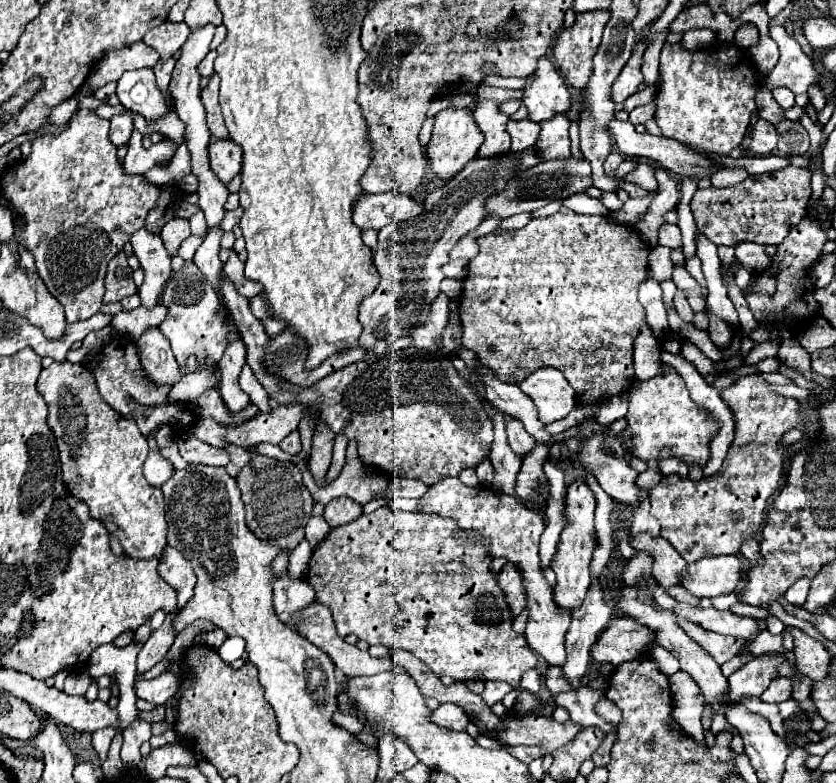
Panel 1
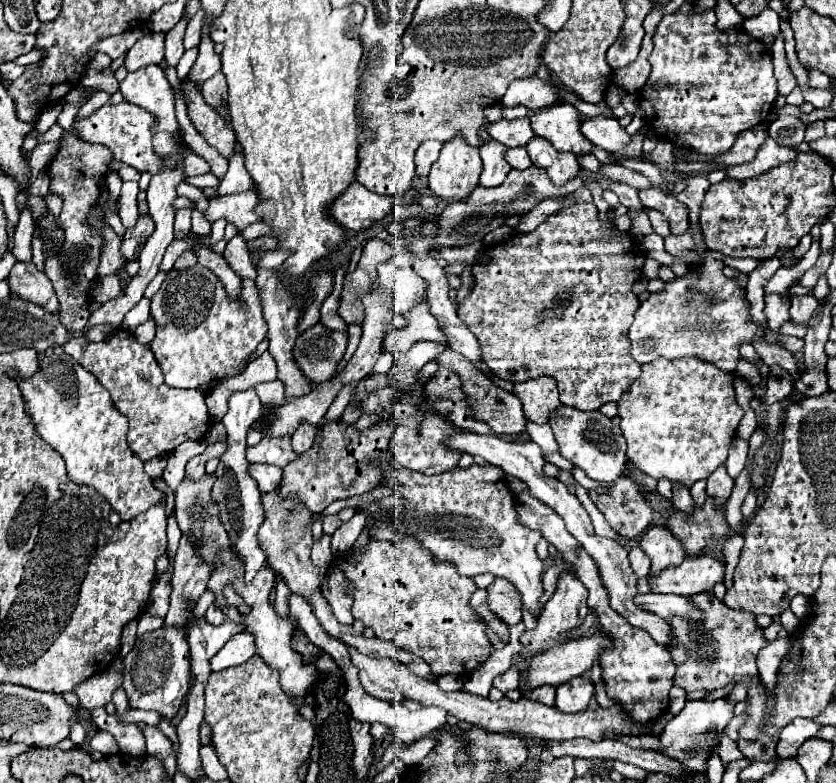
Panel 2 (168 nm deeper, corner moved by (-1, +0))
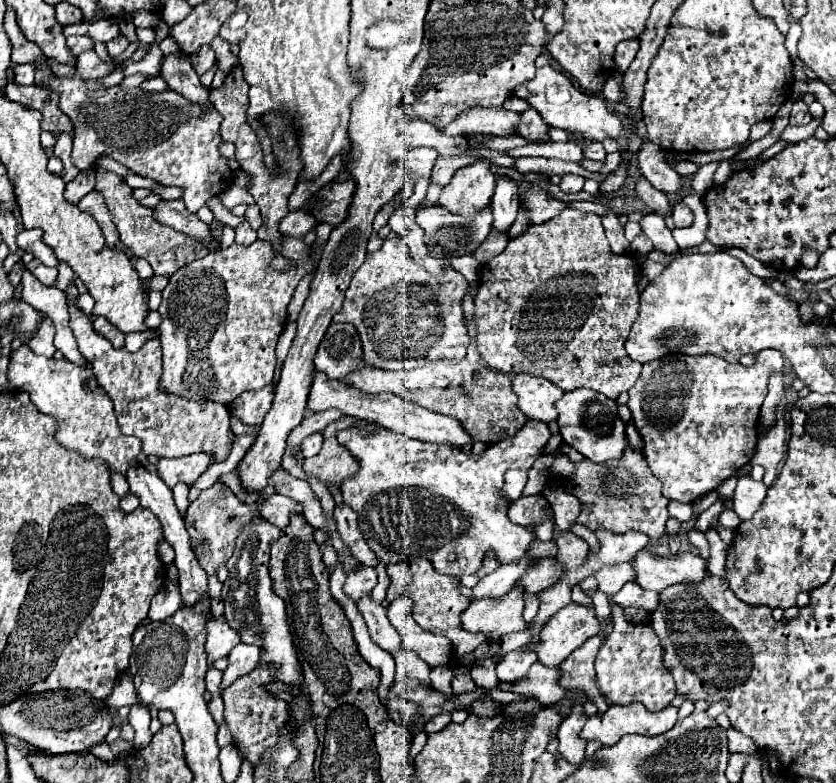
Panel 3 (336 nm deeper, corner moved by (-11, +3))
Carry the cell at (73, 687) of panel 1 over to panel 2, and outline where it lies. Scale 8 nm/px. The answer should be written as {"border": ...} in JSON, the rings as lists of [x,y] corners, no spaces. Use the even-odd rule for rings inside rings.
{"border":[[[104,670],[104,674],[98,672],[92,678],[76,684],[76,688],[74,688],[74,694],[78,696],[80,704],[84,708],[88,708],[88,710],[108,704],[112,692],[120,686],[120,678],[122,676],[112,672],[112,670]],[[92,678],[96,678],[96,680],[92,682]]]}

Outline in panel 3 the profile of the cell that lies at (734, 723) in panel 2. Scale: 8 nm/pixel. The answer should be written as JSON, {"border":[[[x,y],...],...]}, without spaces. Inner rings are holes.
{"border":[[[732,727],[728,729],[728,749],[730,749],[730,753],[754,753],[756,751],[750,737],[738,733]]]}

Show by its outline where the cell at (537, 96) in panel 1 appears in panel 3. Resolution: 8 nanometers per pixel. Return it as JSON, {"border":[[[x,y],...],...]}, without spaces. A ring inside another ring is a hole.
{"border":[[[570,135],[572,141],[580,143],[584,147],[584,155],[588,159],[594,159],[594,161],[604,161],[606,159],[606,151],[602,147],[602,143],[594,143],[594,141],[580,141],[580,139],[574,139],[574,135]]]}

